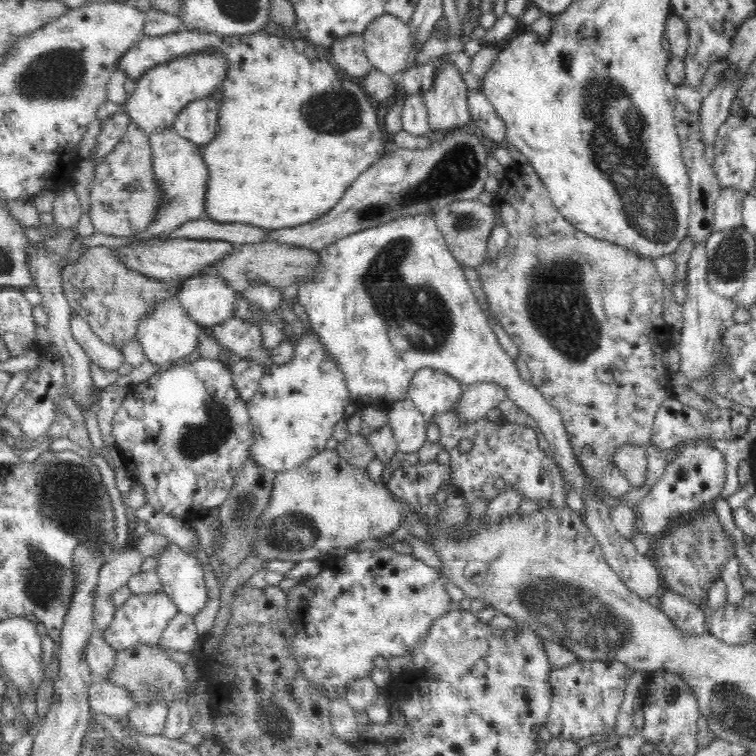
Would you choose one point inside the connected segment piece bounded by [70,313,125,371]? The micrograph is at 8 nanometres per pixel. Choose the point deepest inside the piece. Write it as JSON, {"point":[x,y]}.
{"point":[108,357]}

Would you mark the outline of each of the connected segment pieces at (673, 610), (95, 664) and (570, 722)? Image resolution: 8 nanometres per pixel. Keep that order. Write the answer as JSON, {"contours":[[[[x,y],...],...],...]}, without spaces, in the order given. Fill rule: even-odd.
{"contours":[[[[664,592],[659,608],[681,634],[704,634],[707,632],[704,625],[704,612],[700,605],[690,603],[683,596],[675,592]]],[[[92,632],[86,644],[85,659],[96,679],[104,680],[114,670],[116,652],[117,650],[112,648],[99,632]]],[[[576,660],[570,666],[554,668],[549,675],[551,708],[545,727],[553,738],[576,741],[595,734],[608,734],[616,724],[619,708],[629,684],[630,668],[617,660]]]]}

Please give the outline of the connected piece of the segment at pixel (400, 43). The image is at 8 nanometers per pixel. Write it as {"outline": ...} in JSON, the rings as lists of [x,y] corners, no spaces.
{"outline":[[[392,15],[379,16],[366,27],[362,35],[365,42],[364,51],[373,68],[388,76],[400,75],[401,71],[406,68],[406,60],[413,46],[409,23],[402,22]]]}

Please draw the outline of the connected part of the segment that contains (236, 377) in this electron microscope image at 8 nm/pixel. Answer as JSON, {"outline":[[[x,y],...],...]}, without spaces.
{"outline":[[[239,358],[230,364],[232,383],[239,396],[248,404],[259,390],[260,379],[264,376],[265,367],[258,362]]]}

